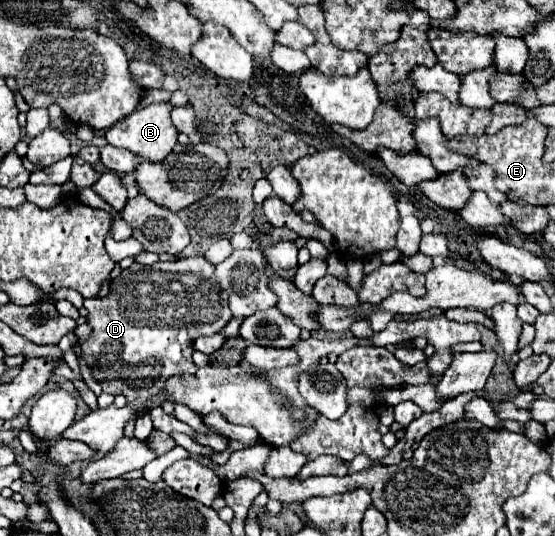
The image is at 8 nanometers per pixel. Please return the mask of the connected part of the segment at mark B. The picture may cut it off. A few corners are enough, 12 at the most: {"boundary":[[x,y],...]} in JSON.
{"boundary":[[170,103],[126,115],[104,137],[146,161],[176,145]]}

